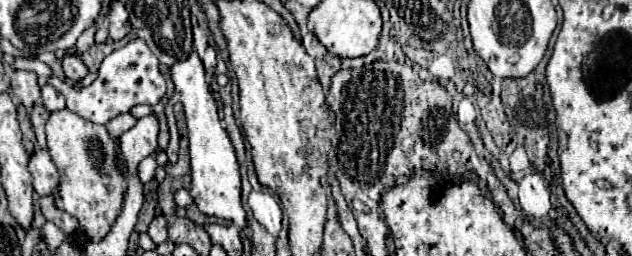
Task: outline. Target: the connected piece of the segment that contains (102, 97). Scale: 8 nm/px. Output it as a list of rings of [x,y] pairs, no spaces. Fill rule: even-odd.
[[[140,38],[128,42],[124,48],[114,50],[110,56],[106,56],[98,70],[98,78],[90,86],[74,88],[72,82],[62,82],[56,76],[52,76],[48,84],[52,84],[60,90],[60,94],[64,94],[68,110],[102,126],[106,126],[118,114],[130,112],[138,104],[158,104],[166,94],[166,80],[158,70],[158,58],[148,50],[146,42]]]

